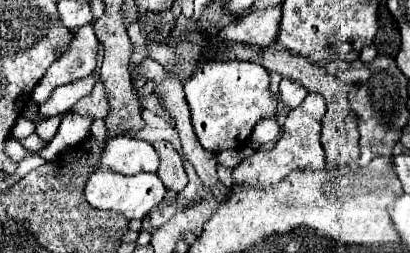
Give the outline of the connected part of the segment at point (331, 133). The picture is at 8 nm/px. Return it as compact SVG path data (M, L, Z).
M234 44L234 46L224 46L220 50L210 52L210 58L218 58L218 60L248 60L248 62L256 62L260 66L264 66L268 72L278 72L282 78L290 78L290 80L298 80L308 92L318 92L324 96L326 100L326 114L322 118L322 130L320 130L320 142L322 148L326 152L328 158L328 166L326 170L338 170L342 166L352 164L358 158L358 118L356 114L350 110L348 106L348 96L346 96L346 86L342 86L334 76L330 76L322 66L310 64L306 58L290 54L288 50L258 50L258 48L250 48L244 44Z

